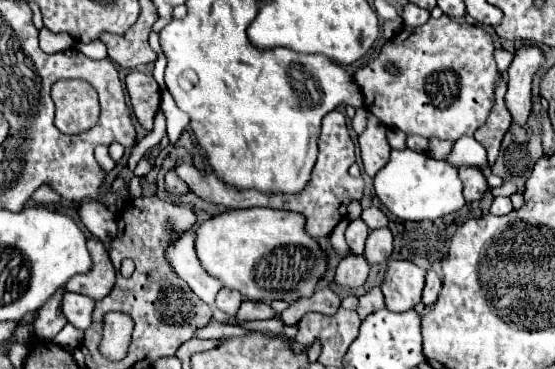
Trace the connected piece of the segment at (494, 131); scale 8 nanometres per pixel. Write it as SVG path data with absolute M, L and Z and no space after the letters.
M499 79L499 85L495 87L495 105L489 113L489 119L475 131L475 139L485 147L487 151L487 161L489 161L489 167L495 163L497 155L499 155L499 147L501 147L501 141L505 137L505 133L509 129L512 118L505 107L505 91L507 91L507 85L505 85L505 79Z

